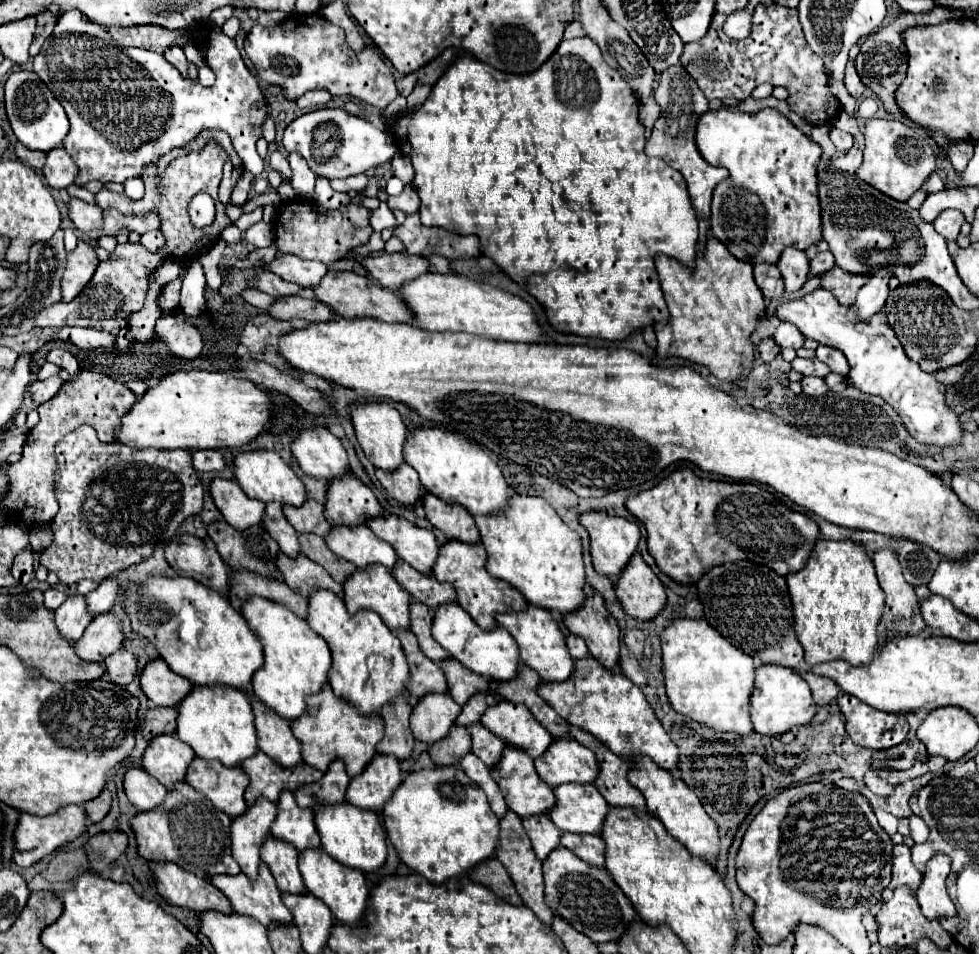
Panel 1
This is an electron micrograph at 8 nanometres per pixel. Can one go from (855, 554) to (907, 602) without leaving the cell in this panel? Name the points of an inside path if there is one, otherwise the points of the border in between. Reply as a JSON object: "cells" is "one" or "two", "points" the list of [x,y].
{"cells":"two","points":[[871,555],[879,585],[886,597],[881,627]]}

